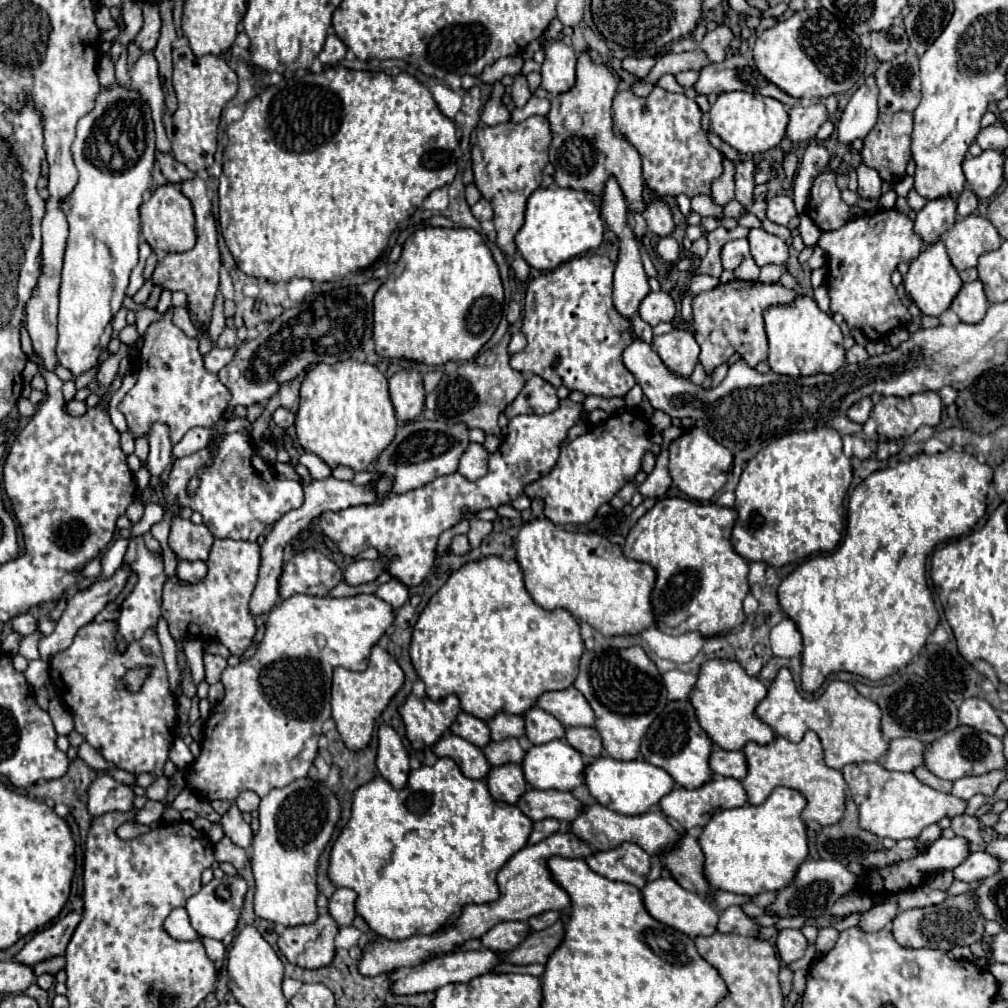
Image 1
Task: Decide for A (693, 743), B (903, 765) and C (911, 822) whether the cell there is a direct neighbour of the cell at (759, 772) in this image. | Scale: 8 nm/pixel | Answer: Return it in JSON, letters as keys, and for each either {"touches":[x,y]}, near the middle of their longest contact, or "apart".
{"A":"apart","B":"apart","C":{"touches":[845,781]}}

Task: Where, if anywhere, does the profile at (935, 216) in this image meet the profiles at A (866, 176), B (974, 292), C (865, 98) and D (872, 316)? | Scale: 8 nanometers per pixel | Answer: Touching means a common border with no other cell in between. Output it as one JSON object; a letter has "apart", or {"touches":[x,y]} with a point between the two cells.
{"A":"apart","B":"apart","C":"apart","D":{"touches":[916,233]}}

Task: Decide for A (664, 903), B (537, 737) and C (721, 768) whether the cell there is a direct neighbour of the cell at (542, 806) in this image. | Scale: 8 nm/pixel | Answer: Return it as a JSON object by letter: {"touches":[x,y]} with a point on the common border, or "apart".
{"A":"apart","B":"apart","C":"apart"}

